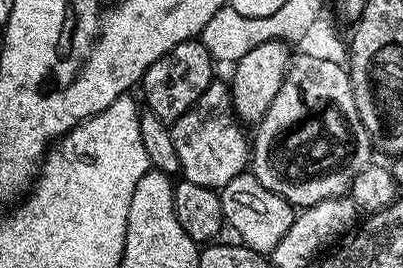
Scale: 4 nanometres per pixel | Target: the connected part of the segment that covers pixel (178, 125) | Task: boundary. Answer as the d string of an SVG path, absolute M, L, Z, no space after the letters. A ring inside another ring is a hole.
M215 80L209 88L170 126L172 144L180 155L180 174L192 184L204 184L204 188L218 190L236 176L240 176L252 158L252 142L245 134L243 123L234 113L230 88L225 81Z

